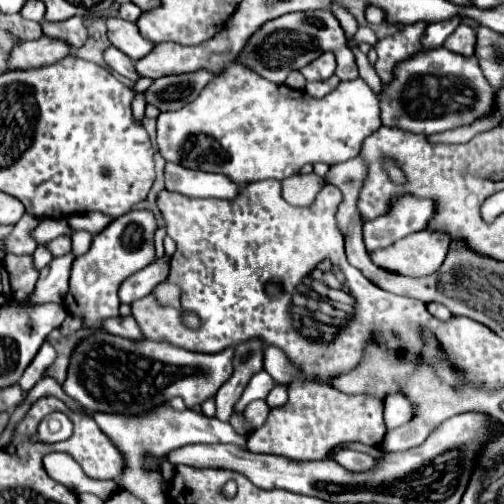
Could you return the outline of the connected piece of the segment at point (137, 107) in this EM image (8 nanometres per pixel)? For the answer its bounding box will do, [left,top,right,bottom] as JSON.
[132,93,146,122]

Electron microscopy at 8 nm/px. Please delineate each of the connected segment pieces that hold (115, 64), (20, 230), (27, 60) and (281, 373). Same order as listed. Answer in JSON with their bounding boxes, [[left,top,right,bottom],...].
[[105,47,139,81],[5,215,39,255],[7,35,71,69],[263,345,295,383]]

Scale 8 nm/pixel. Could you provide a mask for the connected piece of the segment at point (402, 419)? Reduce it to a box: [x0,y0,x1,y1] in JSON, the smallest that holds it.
[385,395,411,431]

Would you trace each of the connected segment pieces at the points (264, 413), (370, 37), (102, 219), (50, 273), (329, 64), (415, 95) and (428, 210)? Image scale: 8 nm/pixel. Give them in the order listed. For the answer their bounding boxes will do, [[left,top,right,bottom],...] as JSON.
[[243,399,269,429],[355,27,377,45],[67,213,111,235],[25,253,73,303],[301,53,335,81],[379,47,495,131],[363,195,433,253]]

